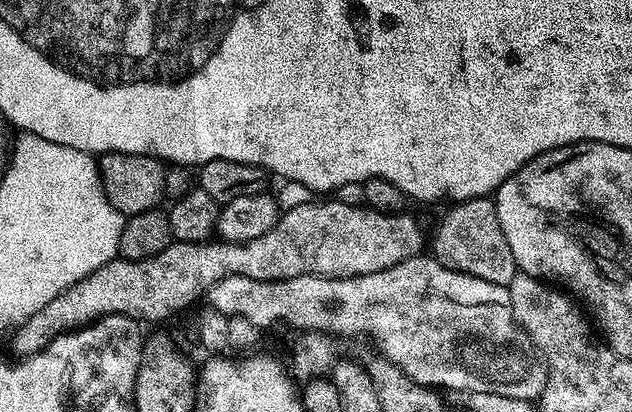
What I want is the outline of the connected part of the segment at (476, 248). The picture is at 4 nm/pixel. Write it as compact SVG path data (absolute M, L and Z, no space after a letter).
M478 196L472 200L452 203L448 208L451 209L444 214L443 221L435 232L435 260L449 270L457 270L485 282L510 285L517 269L513 250L509 250L509 242L505 242L501 222L497 222L494 199Z

